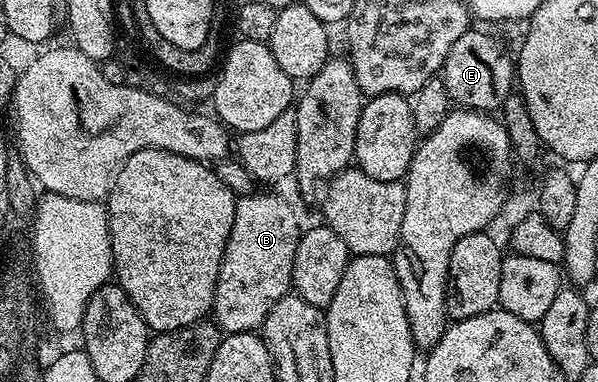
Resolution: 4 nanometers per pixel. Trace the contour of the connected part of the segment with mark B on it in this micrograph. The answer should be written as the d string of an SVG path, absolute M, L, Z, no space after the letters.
M253 192L239 197L234 203L232 232L224 248L220 272L214 289L212 318L223 335L249 334L257 331L272 312L272 308L284 295L291 293L292 260L296 256L296 244L300 237L300 225L294 210L278 194Z

